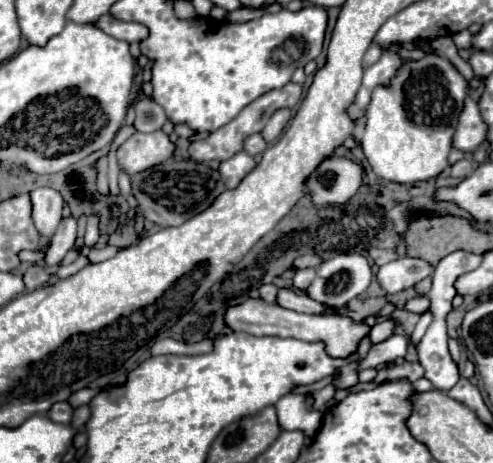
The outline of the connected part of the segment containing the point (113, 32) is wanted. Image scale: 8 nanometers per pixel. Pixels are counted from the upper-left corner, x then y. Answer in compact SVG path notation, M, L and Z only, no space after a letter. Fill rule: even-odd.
M104 14L98 18L98 22L94 22L100 30L104 30L106 34L110 34L116 40L126 40L126 42L140 42L142 38L148 36L148 28L142 24L134 24L134 22L122 22L116 20L110 14Z

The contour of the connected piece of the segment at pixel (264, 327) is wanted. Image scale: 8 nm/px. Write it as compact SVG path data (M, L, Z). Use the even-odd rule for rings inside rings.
M248 298L244 300L240 306L228 306L226 314L224 314L224 322L232 328L232 330L242 330L254 336L280 336L280 338L298 338L298 340L306 340L306 342L316 342L322 340L326 344L326 352L334 358L344 358L352 352L356 352L358 342L368 336L370 328L362 322L354 322L346 316L338 316L338 314L300 314L300 312L292 312L286 310L278 304L268 304L262 298Z

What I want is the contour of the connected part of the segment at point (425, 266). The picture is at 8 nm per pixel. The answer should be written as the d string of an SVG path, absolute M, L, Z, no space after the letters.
M406 256L406 258L398 258L394 262L380 266L376 278L386 292L394 294L394 292L400 292L404 288L416 286L420 280L428 278L432 272L434 272L432 264L424 262L422 258Z

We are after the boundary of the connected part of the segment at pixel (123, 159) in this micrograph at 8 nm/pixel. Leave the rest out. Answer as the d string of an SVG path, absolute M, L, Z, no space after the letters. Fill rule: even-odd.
M162 130L142 134L134 132L120 148L118 148L118 164L126 174L138 174L140 170L148 170L166 162L174 152L174 144L168 134Z

